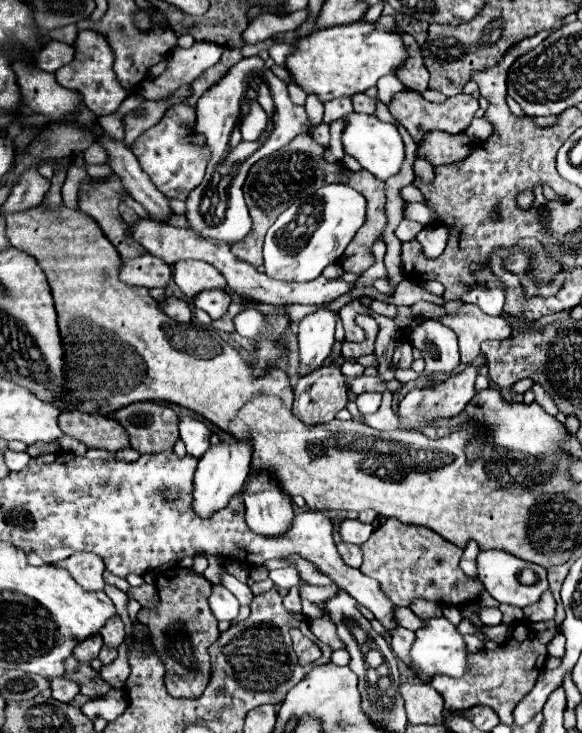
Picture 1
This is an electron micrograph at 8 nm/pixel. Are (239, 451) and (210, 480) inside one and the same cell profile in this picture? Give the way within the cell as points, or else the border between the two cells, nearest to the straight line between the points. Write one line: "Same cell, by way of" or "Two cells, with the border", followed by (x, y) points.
Same cell, by way of (219, 475)

